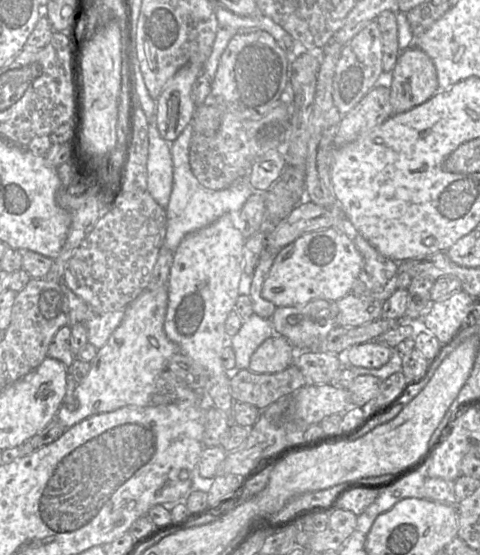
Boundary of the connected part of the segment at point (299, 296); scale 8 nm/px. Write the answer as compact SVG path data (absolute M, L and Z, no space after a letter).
M327 228L306 233L275 256L262 287L262 297L276 307L301 306L314 299L337 301L351 292L363 266L363 257L342 230Z

